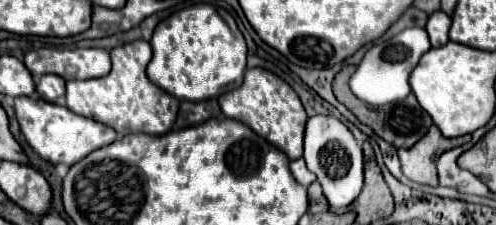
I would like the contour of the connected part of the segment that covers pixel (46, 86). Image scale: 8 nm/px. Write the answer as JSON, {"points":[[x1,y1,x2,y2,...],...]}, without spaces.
{"points":[[43,75,37,85,37,95,49,103,57,103,65,95,65,81,59,75]]}

